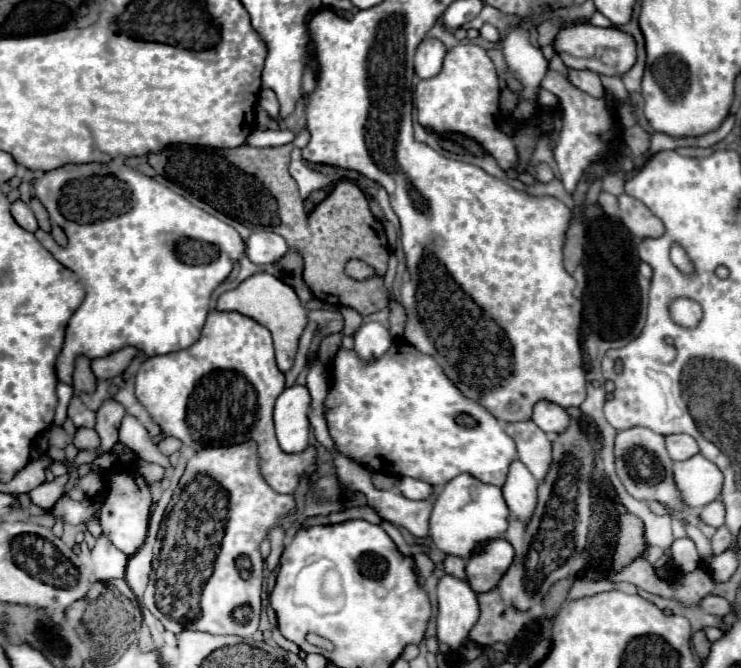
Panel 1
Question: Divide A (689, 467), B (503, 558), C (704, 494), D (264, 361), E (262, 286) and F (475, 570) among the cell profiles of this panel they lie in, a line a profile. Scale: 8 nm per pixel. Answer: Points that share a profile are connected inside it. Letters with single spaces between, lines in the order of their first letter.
A C
B F
D
E

